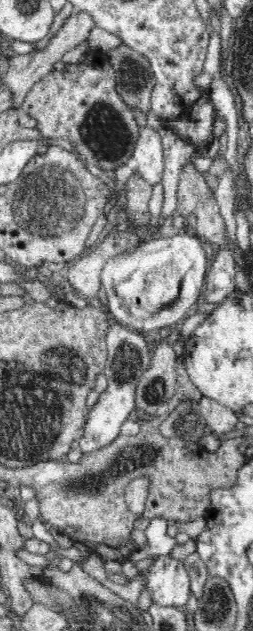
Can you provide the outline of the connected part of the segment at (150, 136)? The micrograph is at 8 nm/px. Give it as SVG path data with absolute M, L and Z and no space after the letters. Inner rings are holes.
M148 121L146 127L139 132L132 157L137 161L138 174L152 185L157 185L163 179L162 142L165 137L153 123L151 125ZM151 125L153 125L153 129L149 129Z

